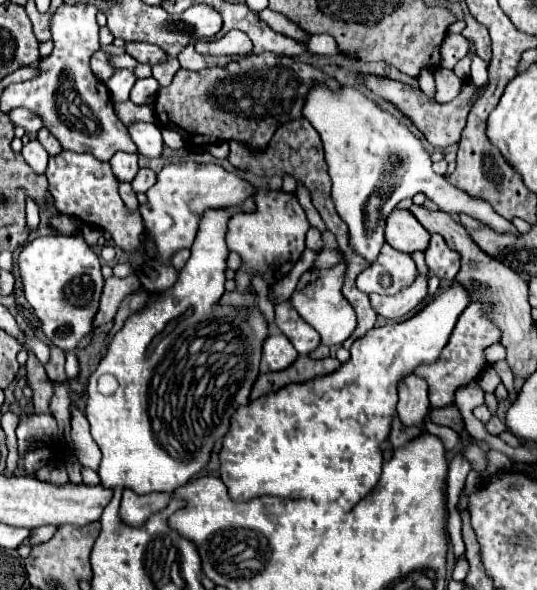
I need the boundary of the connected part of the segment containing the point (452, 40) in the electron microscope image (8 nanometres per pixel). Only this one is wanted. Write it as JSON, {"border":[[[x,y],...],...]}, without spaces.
{"border":[[[447,34],[440,47],[440,67],[454,69],[454,65],[466,56],[468,49],[468,40],[461,34]]]}

